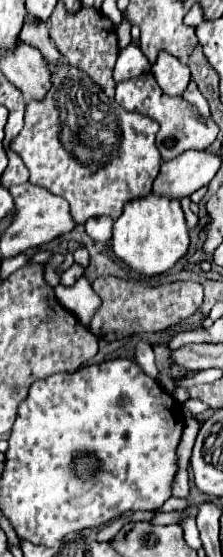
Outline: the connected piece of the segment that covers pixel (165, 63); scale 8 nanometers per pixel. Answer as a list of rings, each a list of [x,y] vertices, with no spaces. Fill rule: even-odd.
[[[164,51],[158,55],[158,61],[154,63],[152,73],[154,73],[158,85],[162,87],[162,91],[170,97],[182,95],[190,83],[188,65],[180,63],[174,55],[164,53]]]

